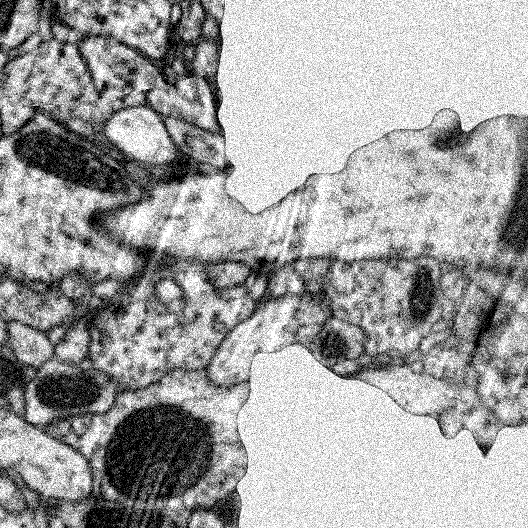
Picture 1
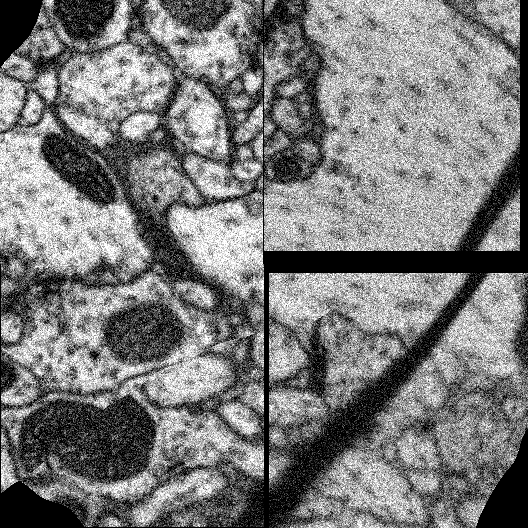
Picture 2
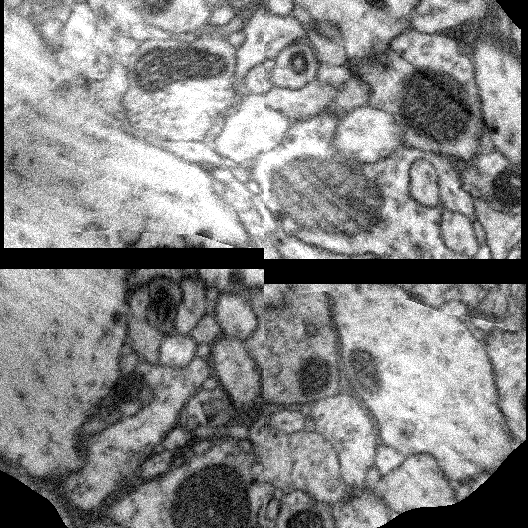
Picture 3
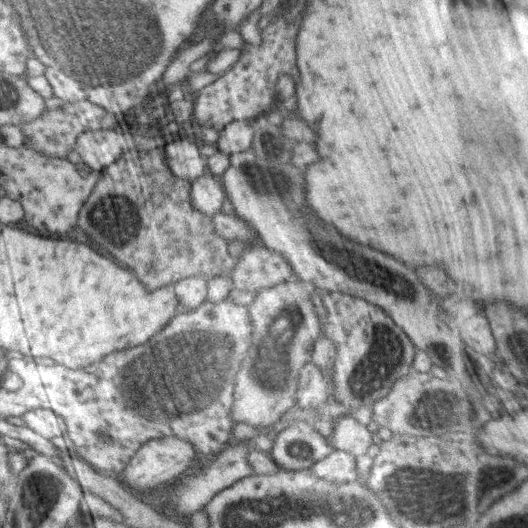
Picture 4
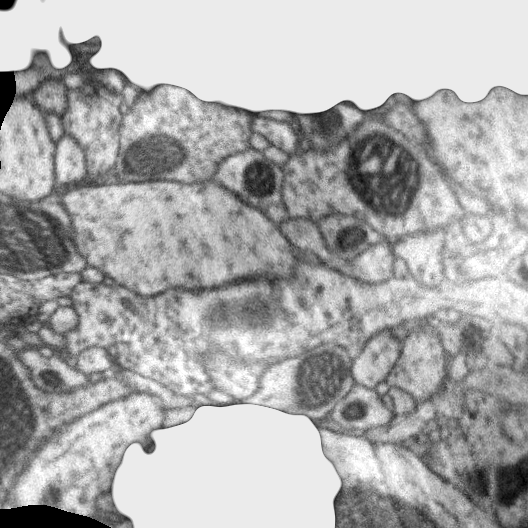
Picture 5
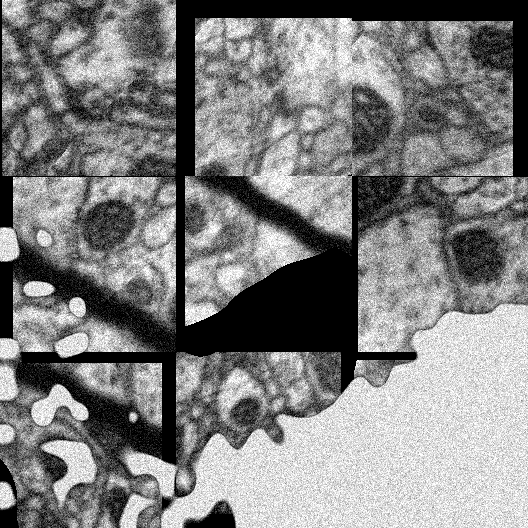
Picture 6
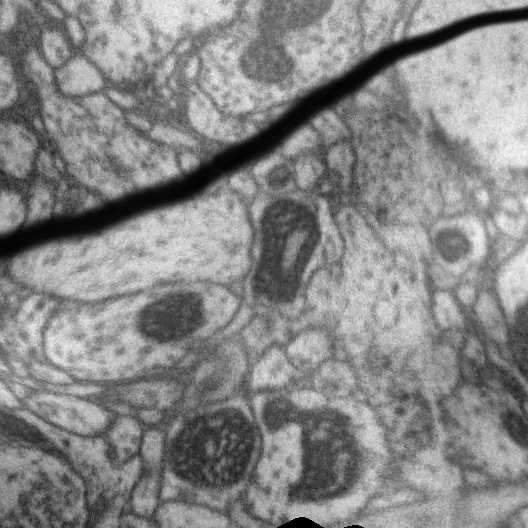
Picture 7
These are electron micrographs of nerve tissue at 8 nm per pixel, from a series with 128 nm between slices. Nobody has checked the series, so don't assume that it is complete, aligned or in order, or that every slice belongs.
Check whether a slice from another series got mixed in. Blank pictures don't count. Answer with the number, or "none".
none

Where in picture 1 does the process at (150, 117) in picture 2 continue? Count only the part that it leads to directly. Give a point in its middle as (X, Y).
(137, 134)

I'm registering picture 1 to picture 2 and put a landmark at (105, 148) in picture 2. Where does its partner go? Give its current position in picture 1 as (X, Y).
(102, 141)

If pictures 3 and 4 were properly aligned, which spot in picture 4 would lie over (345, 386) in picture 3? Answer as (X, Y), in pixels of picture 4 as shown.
(91, 228)

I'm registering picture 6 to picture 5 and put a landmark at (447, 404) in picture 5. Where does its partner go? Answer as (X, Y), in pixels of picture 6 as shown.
(240, 46)

